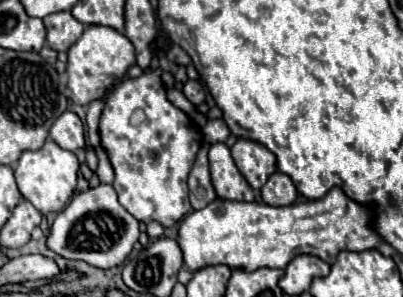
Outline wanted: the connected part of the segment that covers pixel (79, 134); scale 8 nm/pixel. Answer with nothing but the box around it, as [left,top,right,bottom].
[50,111,86,151]

